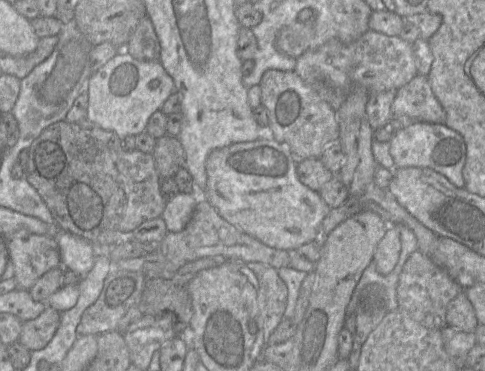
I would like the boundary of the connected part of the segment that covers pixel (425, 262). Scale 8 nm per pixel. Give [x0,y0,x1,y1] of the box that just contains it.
[397,251,461,330]

